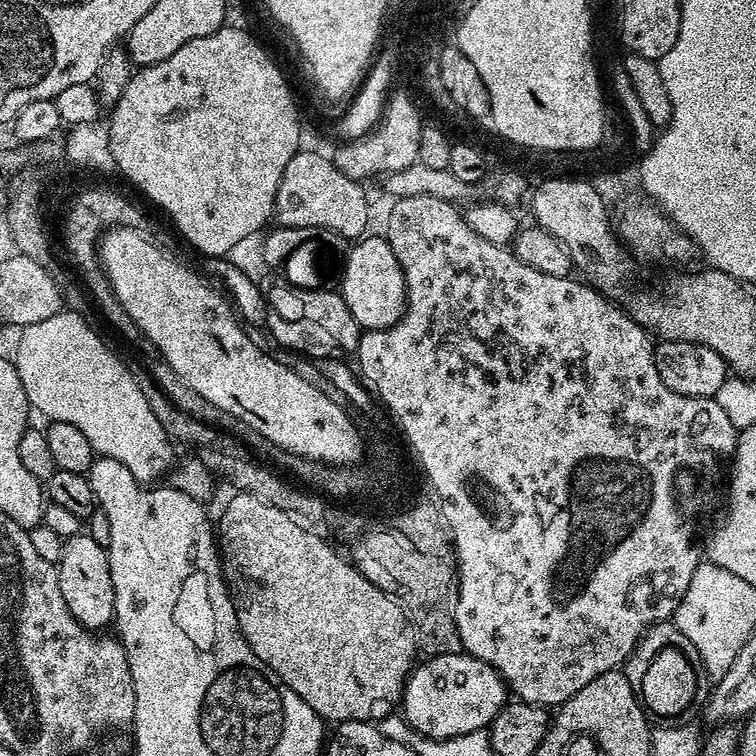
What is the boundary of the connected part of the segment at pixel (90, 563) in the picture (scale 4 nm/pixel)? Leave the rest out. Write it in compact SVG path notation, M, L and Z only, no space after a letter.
M87 534L69 536L62 546L62 558L58 565L58 586L70 614L82 627L89 630L104 630L113 623L116 607L114 606L114 582L110 578L108 550L94 542Z

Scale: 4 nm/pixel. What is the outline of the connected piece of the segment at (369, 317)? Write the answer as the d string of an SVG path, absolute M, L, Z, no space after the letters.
M372 235L357 239L353 243L356 245L347 249L343 257L344 264L342 260L344 277L338 285L340 297L346 302L346 306L350 306L350 314L354 314L354 322L358 322L364 330L394 326L402 318L404 305L408 303L408 287L404 281L402 266L398 266L398 258L394 258L394 250L390 250L383 235Z

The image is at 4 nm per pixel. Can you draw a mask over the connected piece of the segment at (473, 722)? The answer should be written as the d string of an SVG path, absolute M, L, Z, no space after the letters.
M463 651L459 652L447 652L441 656L428 656L423 662L417 663L413 667L412 671L408 673L408 681L404 683L404 695L402 697L402 705L404 704L404 716L409 729L420 731L419 735L429 739L448 739L451 736L455 736L461 732L479 732L485 729L488 725L491 725L492 720L497 714L504 709L504 705L510 696L510 689L500 675L494 670L494 666L490 666L486 662L482 662L478 658L465 654Z

